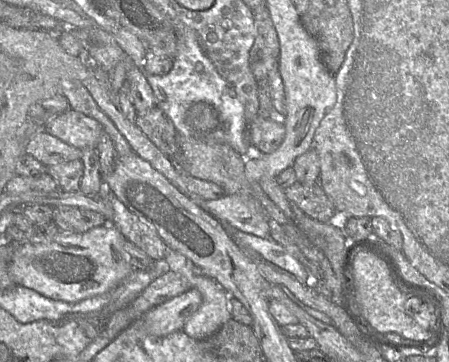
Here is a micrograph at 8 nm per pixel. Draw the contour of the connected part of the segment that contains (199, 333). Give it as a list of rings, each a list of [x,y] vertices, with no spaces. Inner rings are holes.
[[[167,248],[165,261],[169,271],[184,277],[191,288],[196,288],[202,295],[202,303],[184,323],[183,331],[191,338],[204,340],[216,333],[228,320],[231,313],[229,294],[215,280],[205,276],[184,255]]]

